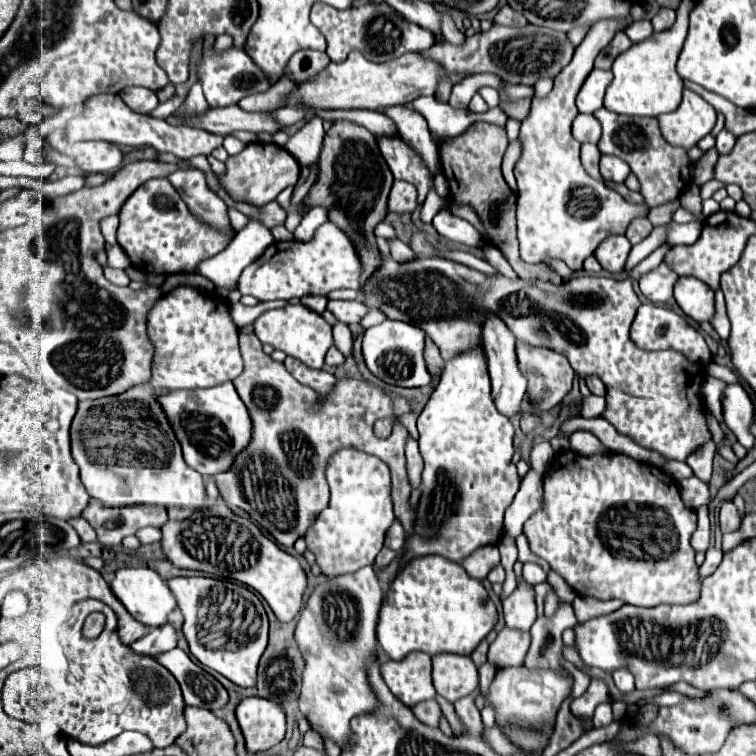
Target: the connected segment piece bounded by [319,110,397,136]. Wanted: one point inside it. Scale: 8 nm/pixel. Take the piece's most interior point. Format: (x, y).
(378, 123)

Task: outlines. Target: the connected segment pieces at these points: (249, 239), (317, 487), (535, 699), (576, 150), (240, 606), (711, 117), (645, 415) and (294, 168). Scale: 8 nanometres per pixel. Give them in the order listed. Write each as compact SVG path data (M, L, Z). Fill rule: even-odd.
M249 218L249 224L235 234L223 252L199 264L197 274L201 272L205 278L209 278L215 288L231 288L235 286L243 268L255 262L271 242L271 230L259 218Z
M239 330L239 340L243 344L243 362L245 368L239 378L233 380L233 386L245 406L249 408L249 414L253 418L253 442L237 456L233 468L229 472L217 474L215 482L217 488L223 496L223 500L229 506L237 506L245 510L251 520L255 520L259 526L269 530L269 534L285 548L293 546L297 538L301 538L307 528L317 520L317 514L329 504L329 486L325 480L325 466L331 458L341 448L355 448L365 454L373 454L387 462L391 470L393 484L399 484L399 490L393 490L393 510L397 520L405 526L409 532L413 526L413 516L415 508L409 506L409 496L411 496L411 486L407 478L407 468L405 468L405 438L407 430L401 424L395 424L393 432L389 438L377 438L373 434L373 424L379 418L395 418L393 408L391 408L391 398L377 386L365 382L365 380L339 380L335 390L325 398L325 406L321 410L313 410L317 402L317 394L313 388L299 384L297 380L291 378L291 374L285 370L281 362L275 362L271 356L263 352L263 344L255 334L245 334Z
M525 666L519 668L505 668L497 672L489 696L485 702L489 702L495 708L497 714L497 724L503 726L505 734L523 750L529 752L541 752L543 746L547 744L547 736L541 732L541 722L555 720L555 714L565 700L565 696L571 690L569 678L563 674L557 674L553 670L527 670Z
M603 20L593 26L583 42L577 46L573 60L555 76L555 86L545 98L533 98L531 110L527 118L521 124L519 140L523 142L523 154L519 162L515 164L515 178L519 186L519 200L517 200L517 240L519 240L519 250L521 258L529 264L543 262L545 258L557 258L563 260L573 272L583 270L583 260L589 258L595 248L609 236L613 234L625 234L625 228L629 222L637 216L647 216L649 208L631 204L621 194L617 194L613 188L609 188L605 182L591 178L583 166L581 166L581 144L573 138L571 134L571 124L573 118L579 114L575 98L585 82L585 78L593 70L593 60L595 56L613 40L615 32L623 30L615 20Z
M171 578L167 580L185 616L183 634L191 654L207 668L223 674L237 686L257 684L257 664L269 640L269 620L261 600L243 584L211 578Z
M685 90L679 108L675 112L661 114L659 124L669 144L693 148L703 136L713 130L715 118L717 112L709 102L705 102L697 92Z
M391 258L383 260L383 266L369 278L365 284L365 304L371 308L381 308L387 318L409 322L421 330L437 344L443 360L455 358L465 350L483 348L481 342L481 328L483 320L489 314L499 316L507 328L515 334L517 340L525 342L527 346L545 346L563 354L577 376L597 376L605 384L607 410L603 418L607 418L619 434L629 436L633 442L647 450L655 450L665 458L673 460L687 460L689 454L711 442L711 432L705 420L705 404L701 396L701 386L705 382L705 368L701 362L691 362L685 354L671 350L671 352L645 352L639 350L629 340L629 328L635 318L637 308L641 306L637 294L631 288L631 280L611 280L611 278L597 278L597 276L579 276L571 278L563 284L553 284L549 280L523 280L523 278L507 278L503 274L485 276L473 268L467 268L459 262L445 260L445 258L417 258L407 264L397 264ZM449 318L475 318L463 326L459 334L453 334L451 326L443 326L443 320Z
M265 142L247 144L243 152L229 156L225 166L227 166L227 172L219 178L223 188L231 194L235 202L247 202L253 206L265 206L271 200L275 200L283 188L291 184L295 186L301 172L299 162L285 148L277 144L265 144Z

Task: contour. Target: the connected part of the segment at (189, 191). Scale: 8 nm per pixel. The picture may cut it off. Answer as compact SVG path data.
M175 170L167 176L167 180L177 188L177 192L187 202L189 210L197 214L203 222L209 222L211 226L217 226L219 230L229 230L229 218L227 218L227 204L209 190L205 182L205 174L201 170Z

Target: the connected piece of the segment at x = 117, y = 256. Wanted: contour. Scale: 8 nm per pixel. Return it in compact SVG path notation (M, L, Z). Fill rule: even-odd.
M111 246L107 250L107 266L109 268L127 268L127 266L131 266L131 262L129 262L129 258L127 258L127 254L121 246Z

